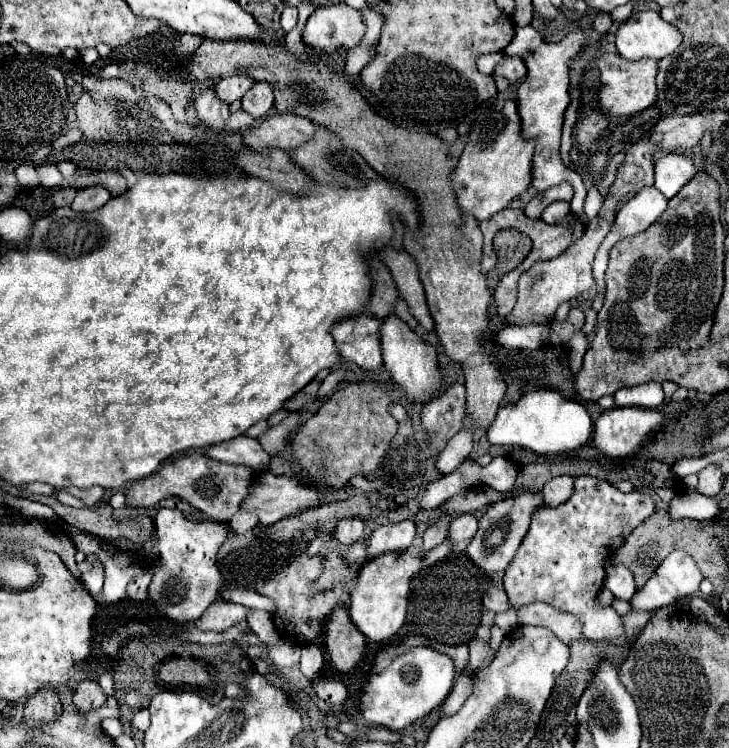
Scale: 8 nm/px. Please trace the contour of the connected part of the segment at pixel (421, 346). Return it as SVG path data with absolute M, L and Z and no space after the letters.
M388 315L382 321L380 327L380 345L382 345L382 357L384 365L394 377L394 381L410 395L412 401L428 401L434 391L438 391L442 375L438 371L436 361L436 349L428 343L424 343L400 317Z

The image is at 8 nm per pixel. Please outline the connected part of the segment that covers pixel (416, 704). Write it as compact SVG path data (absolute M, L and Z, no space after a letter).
M412 647L390 663L382 673L371 674L365 681L359 709L370 725L382 725L402 731L414 721L426 717L442 705L454 685L454 661L430 647Z

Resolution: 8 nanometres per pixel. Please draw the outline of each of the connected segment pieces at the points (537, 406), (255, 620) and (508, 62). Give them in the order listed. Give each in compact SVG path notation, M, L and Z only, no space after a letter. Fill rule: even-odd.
M538 390L527 393L512 405L500 407L486 435L492 445L520 445L534 453L548 455L582 447L593 435L593 425L593 420L581 403L567 400L553 390Z
M250 611L250 615L248 615L248 625L250 625L250 629L258 635L260 643L264 643L264 645L276 645L276 643L282 641L280 631L274 629L272 615L270 615L270 613Z
M502 57L502 61L494 67L492 75L502 75L510 83L516 83L518 79L526 77L526 65L520 57Z

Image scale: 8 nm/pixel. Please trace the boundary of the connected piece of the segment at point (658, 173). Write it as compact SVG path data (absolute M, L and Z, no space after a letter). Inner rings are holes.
M662 155L654 165L656 187L664 193L666 199L672 199L696 173L692 159L684 155Z

